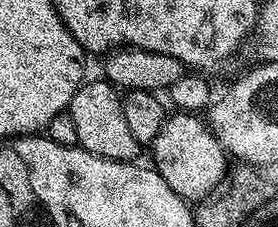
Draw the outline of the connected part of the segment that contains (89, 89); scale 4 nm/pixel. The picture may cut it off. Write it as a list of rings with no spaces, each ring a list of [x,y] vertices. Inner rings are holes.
[[[104,78],[92,79],[81,84],[67,108],[71,121],[75,121],[77,146],[82,147],[87,153],[95,153],[111,161],[127,163],[136,160],[139,145],[135,137],[131,137],[131,129],[123,118],[122,96],[118,88]]]

